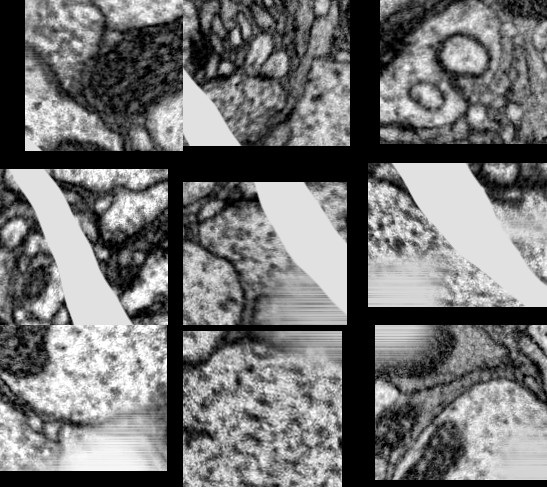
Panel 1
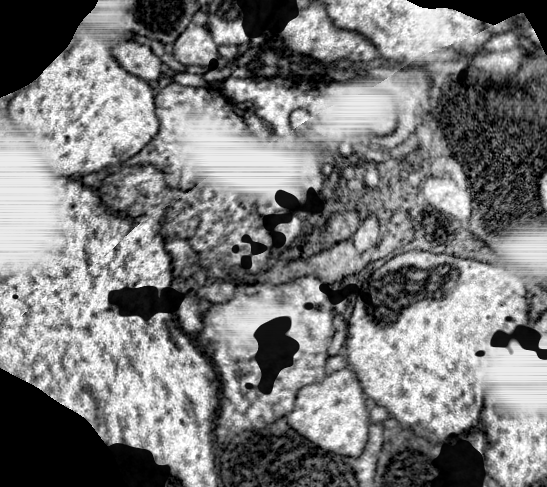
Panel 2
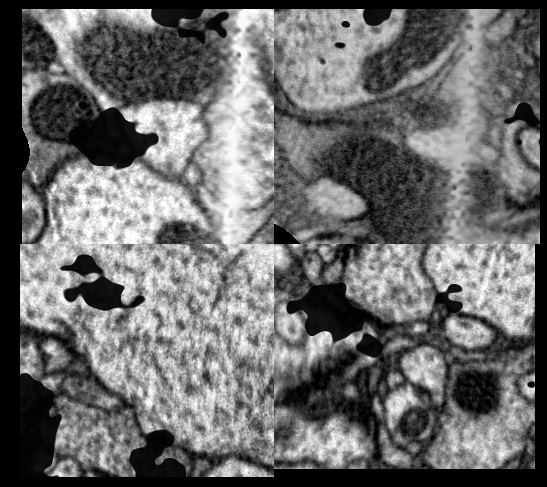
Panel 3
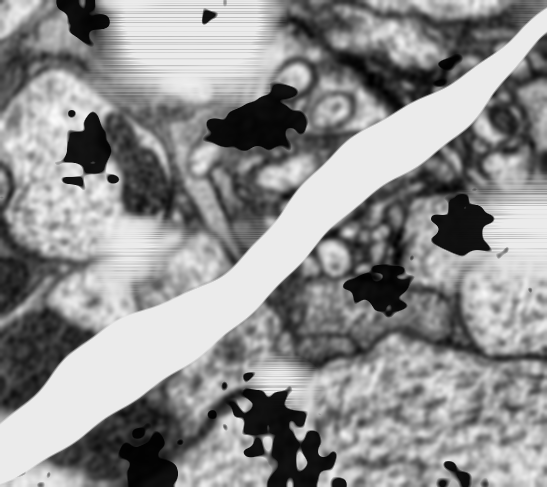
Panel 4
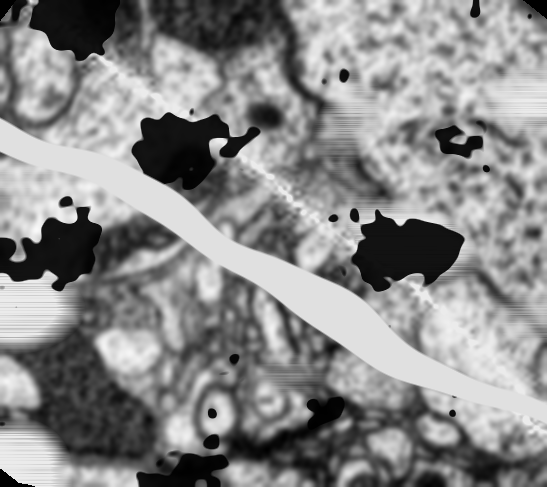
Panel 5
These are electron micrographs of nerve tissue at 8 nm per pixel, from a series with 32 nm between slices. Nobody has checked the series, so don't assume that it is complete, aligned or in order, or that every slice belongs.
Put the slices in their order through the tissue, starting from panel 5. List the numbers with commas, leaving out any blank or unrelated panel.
5, 4, 3, 2, 1

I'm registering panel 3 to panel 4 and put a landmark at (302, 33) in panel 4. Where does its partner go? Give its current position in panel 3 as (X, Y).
(535, 195)

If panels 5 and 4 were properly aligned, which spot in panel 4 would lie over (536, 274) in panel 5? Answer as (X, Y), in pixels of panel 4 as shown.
(539, 385)

